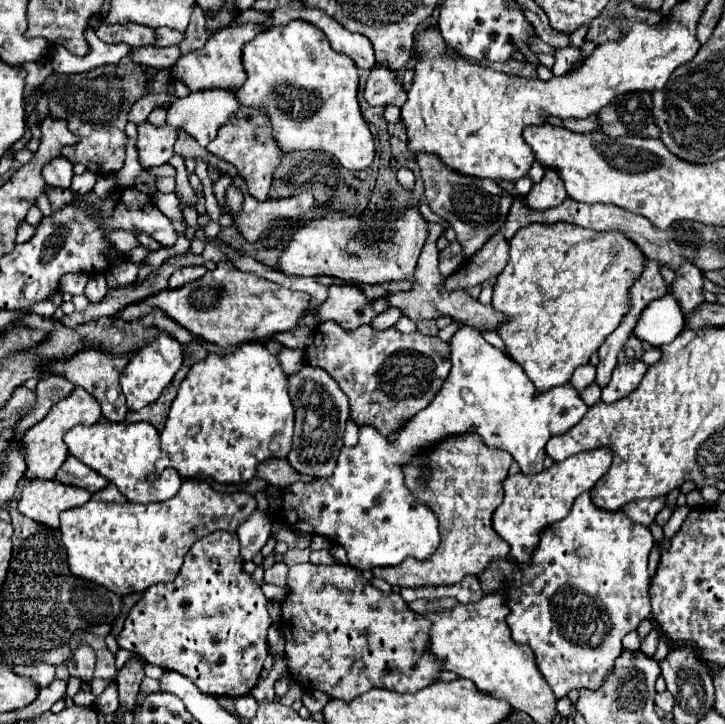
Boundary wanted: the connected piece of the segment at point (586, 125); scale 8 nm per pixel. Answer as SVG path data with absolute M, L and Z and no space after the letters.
M596 116L590 118L572 118L572 120L564 120L564 128L572 130L572 132L592 132L598 130L598 120Z

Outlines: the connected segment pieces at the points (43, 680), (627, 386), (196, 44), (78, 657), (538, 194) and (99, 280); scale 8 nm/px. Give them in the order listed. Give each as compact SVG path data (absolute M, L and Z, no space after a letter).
M45 663L35 666L15 665L11 664L13 671L24 677L32 677L36 682L44 688L50 685L55 679L55 667Z
M640 360L616 366L612 380L602 390L602 400L604 402L616 402L620 398L626 398L630 392L634 392L640 386L646 370L648 370L648 364L644 364Z
M196 6L194 8L194 12L192 12L192 18L190 18L190 26L188 26L188 30L186 30L186 38L184 38L184 42L180 44L180 50L182 50L182 54L188 54L188 52L194 52L194 50L198 50L198 48L202 48L204 46L204 42L208 40L208 32L206 32L206 14L202 12L202 8L200 6Z
M86 644L78 646L78 650L74 652L74 656L72 656L72 660L70 660L72 666L68 666L70 676L80 678L80 680L86 682L86 684L92 682L94 660L96 660L96 654L94 654L94 650L92 650L90 646L86 646Z
M546 170L544 180L534 184L524 204L532 210L548 210L548 208L562 204L566 198L568 194L564 190L564 182L560 180L560 176L554 170Z
M90 274L90 280L88 280L86 292L84 292L88 296L88 300L92 304L98 304L106 292L108 292L108 284L106 284L104 274Z

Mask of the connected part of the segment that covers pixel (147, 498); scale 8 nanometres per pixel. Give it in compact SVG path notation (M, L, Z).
M100 420L94 426L76 426L66 436L64 442L68 452L78 458L82 464L94 468L100 476L108 478L128 500L132 502L164 502L176 496L182 480L176 470L166 468L162 472L162 482L144 482L144 476L156 474L154 462L162 456L160 452L160 436L158 430L148 422L124 424L124 422L108 422Z

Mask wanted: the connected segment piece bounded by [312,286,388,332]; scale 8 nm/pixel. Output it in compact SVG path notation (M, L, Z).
M330 286L328 298L320 306L316 306L312 314L318 324L322 324L324 320L332 320L344 330L352 332L360 324L368 324L386 308L386 298L366 302L366 296L358 286Z

